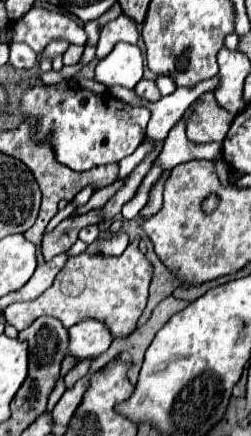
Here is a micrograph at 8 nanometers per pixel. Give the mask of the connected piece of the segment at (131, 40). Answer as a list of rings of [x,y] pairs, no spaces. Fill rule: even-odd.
[[[118,16],[116,20],[108,22],[104,26],[104,30],[100,32],[100,40],[98,40],[98,60],[106,58],[112,48],[118,44],[118,42],[128,42],[128,44],[136,44],[138,42],[138,28],[136,28],[136,22],[128,16]]]

